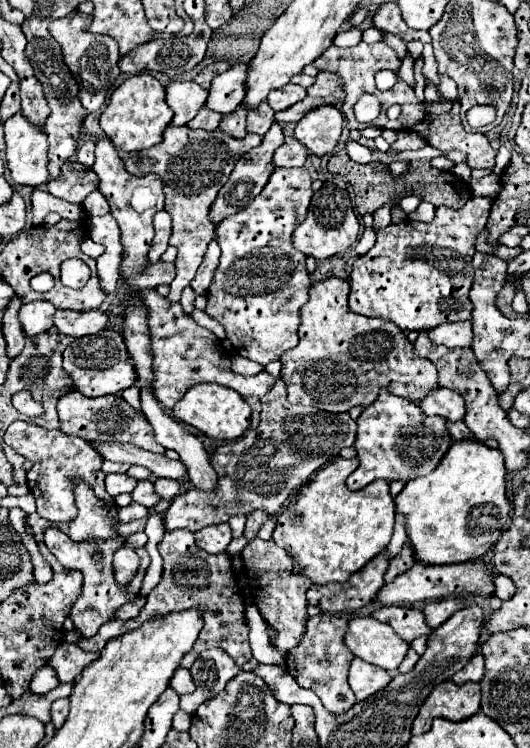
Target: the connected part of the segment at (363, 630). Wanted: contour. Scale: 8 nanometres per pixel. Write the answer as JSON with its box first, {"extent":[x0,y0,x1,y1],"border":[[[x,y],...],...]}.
{"extent":[345,616,409,670],"border":[[[371,616],[349,620],[345,644],[357,658],[385,670],[395,670],[409,650],[409,644],[401,640],[389,624]]]}

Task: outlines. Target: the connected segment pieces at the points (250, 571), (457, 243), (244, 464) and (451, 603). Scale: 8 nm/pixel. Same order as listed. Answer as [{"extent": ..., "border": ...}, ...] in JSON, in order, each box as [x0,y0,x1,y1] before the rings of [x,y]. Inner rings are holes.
[{"extent":[241,538,313,652],"border":[[[253,538],[241,552],[243,566],[249,578],[253,602],[257,604],[265,622],[269,622],[277,630],[275,646],[283,652],[289,652],[303,636],[307,622],[307,598],[305,592],[313,584],[307,576],[299,576],[293,572],[293,560],[289,554],[277,546],[273,540]]]},{"extent":[349,198,491,332],"border":[[[471,198],[465,208],[453,210],[439,206],[431,222],[403,220],[399,224],[389,224],[383,230],[377,230],[377,244],[365,254],[359,256],[353,264],[349,276],[349,308],[357,314],[377,316],[395,322],[403,332],[409,330],[429,330],[443,322],[463,322],[471,320],[473,304],[469,300],[469,288],[473,282],[471,258],[475,254],[475,238],[485,228],[489,218],[491,198]]]},{"extent":[161,378,355,532],"border":[[[277,378],[277,384],[261,396],[261,422],[257,428],[249,428],[241,438],[219,446],[211,458],[219,476],[219,486],[213,492],[189,490],[179,494],[167,510],[161,512],[165,530],[185,528],[197,532],[211,524],[227,522],[233,514],[249,514],[253,510],[265,510],[275,516],[295,492],[315,474],[321,466],[339,456],[339,450],[353,446],[355,420],[347,414],[321,412],[309,406],[293,406],[287,400],[285,382]]]},{"extent":[423,598,467,628],"border":[[[447,598],[447,600],[439,600],[439,602],[429,602],[423,608],[425,614],[425,622],[429,628],[437,628],[439,624],[443,624],[453,612],[461,610],[467,606],[465,598]]]}]

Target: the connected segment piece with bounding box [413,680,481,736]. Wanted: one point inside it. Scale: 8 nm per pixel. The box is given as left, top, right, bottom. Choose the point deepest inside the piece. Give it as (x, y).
(448, 700)

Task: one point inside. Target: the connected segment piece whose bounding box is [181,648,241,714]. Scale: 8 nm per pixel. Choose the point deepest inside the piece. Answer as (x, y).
(213, 669)

